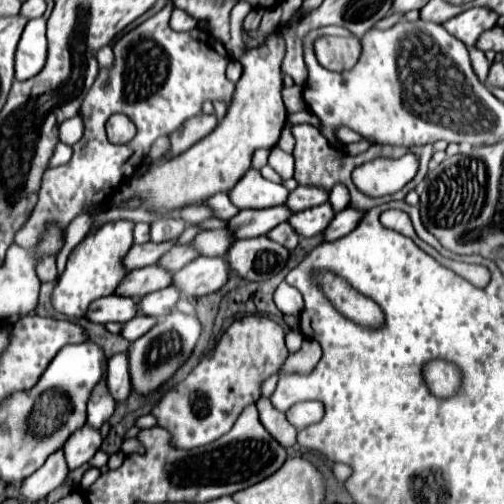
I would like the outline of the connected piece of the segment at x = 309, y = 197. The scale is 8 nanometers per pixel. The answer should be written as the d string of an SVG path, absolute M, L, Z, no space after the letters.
M297 186L295 190L289 192L289 202L285 202L285 206L289 206L293 212L299 212L299 210L319 206L319 204L323 204L327 200L329 200L329 192L325 192L321 188Z

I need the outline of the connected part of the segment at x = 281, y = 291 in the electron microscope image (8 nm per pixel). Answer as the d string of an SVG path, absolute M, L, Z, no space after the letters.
M281 282L275 290L275 306L283 314L299 314L303 310L303 296L287 282Z

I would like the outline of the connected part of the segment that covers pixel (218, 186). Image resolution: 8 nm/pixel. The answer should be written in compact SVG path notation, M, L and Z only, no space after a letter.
M277 32L267 36L267 40L261 46L247 50L245 56L241 58L243 74L241 74L241 78L237 82L237 90L233 92L233 102L229 102L227 114L217 124L217 128L211 134L207 134L201 142L197 142L195 146L181 152L179 156L167 158L159 166L151 166L149 172L145 174L145 178L133 178L133 180L123 182L115 190L113 206L117 208L129 196L141 194L145 198L145 206L149 210L167 214L167 212L177 212L185 204L197 204L197 202L209 198L215 192L231 190L237 184L237 180L251 168L253 152L259 148L272 149L277 144L277 140L279 140L281 128L285 126L285 106L283 106L283 100L281 100L281 88L283 88L281 62L283 62L283 58L285 58L285 42L281 42L281 34L277 34Z

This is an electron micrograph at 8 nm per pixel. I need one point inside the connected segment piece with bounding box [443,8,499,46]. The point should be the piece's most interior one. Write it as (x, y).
(467, 27)

